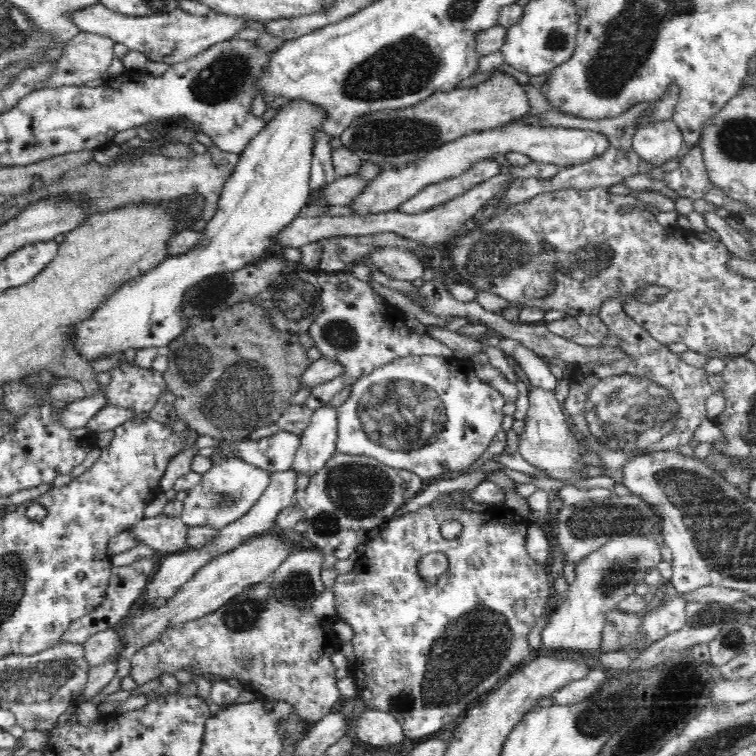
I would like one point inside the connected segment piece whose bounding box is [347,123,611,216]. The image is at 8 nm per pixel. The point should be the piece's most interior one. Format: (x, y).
(563, 146)

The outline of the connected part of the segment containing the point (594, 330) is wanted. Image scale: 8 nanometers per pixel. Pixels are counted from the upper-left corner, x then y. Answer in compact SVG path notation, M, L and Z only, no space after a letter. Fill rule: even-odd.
M564 315L547 326L554 334L582 346L602 346L604 338L608 337L604 323L597 315Z

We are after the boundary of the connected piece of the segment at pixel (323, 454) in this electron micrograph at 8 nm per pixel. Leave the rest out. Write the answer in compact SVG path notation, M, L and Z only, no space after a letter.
M330 403L314 410L306 430L301 434L300 448L292 464L296 473L310 472L312 476L334 456L337 451L338 413L339 407Z

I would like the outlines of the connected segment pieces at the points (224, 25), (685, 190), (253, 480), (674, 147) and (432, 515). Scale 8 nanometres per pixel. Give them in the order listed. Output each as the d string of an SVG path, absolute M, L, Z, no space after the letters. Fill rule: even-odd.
M99 2L71 12L69 21L79 32L107 36L114 42L124 44L128 50L144 54L150 61L170 66L193 60L202 52L207 52L210 46L231 40L246 24L243 18L224 16L213 10L206 16L192 16L179 6L166 15L135 17L111 11Z
M699 145L692 147L679 166L664 176L663 183L678 196L687 196L692 200L705 198L717 207L724 206L733 217L739 218L744 213L753 214L750 207L734 202L709 181Z
M238 457L215 458L208 471L201 474L198 487L187 490L181 512L186 526L203 526L218 530L246 516L268 488L270 473Z
M662 120L637 128L632 142L632 148L639 158L654 167L677 158L682 145L682 133L673 120Z
M438 497L426 506L408 511L395 520L391 520L381 535L364 546L364 552L355 560L351 571L340 572L336 577L331 588L335 600L335 618L345 622L353 630L351 642L354 647L355 661L349 665L349 669L356 690L359 690L364 704L392 713L392 716L395 716L402 725L404 737L414 741L425 736L437 735L442 729L456 724L469 708L478 703L507 676L510 676L512 670L516 670L532 656L528 636L536 622L545 613L544 606L546 606L548 596L551 596L552 581L548 570L549 565L534 560L526 550L526 531L529 525L524 517L520 517L505 506L473 512L462 507L456 499L444 501ZM446 519L460 519L464 522L465 534L462 538L448 541L440 537L440 524ZM434 552L444 552L449 559L449 567L444 574L443 582L425 584L421 582L415 566L418 565L420 557L429 556Z

